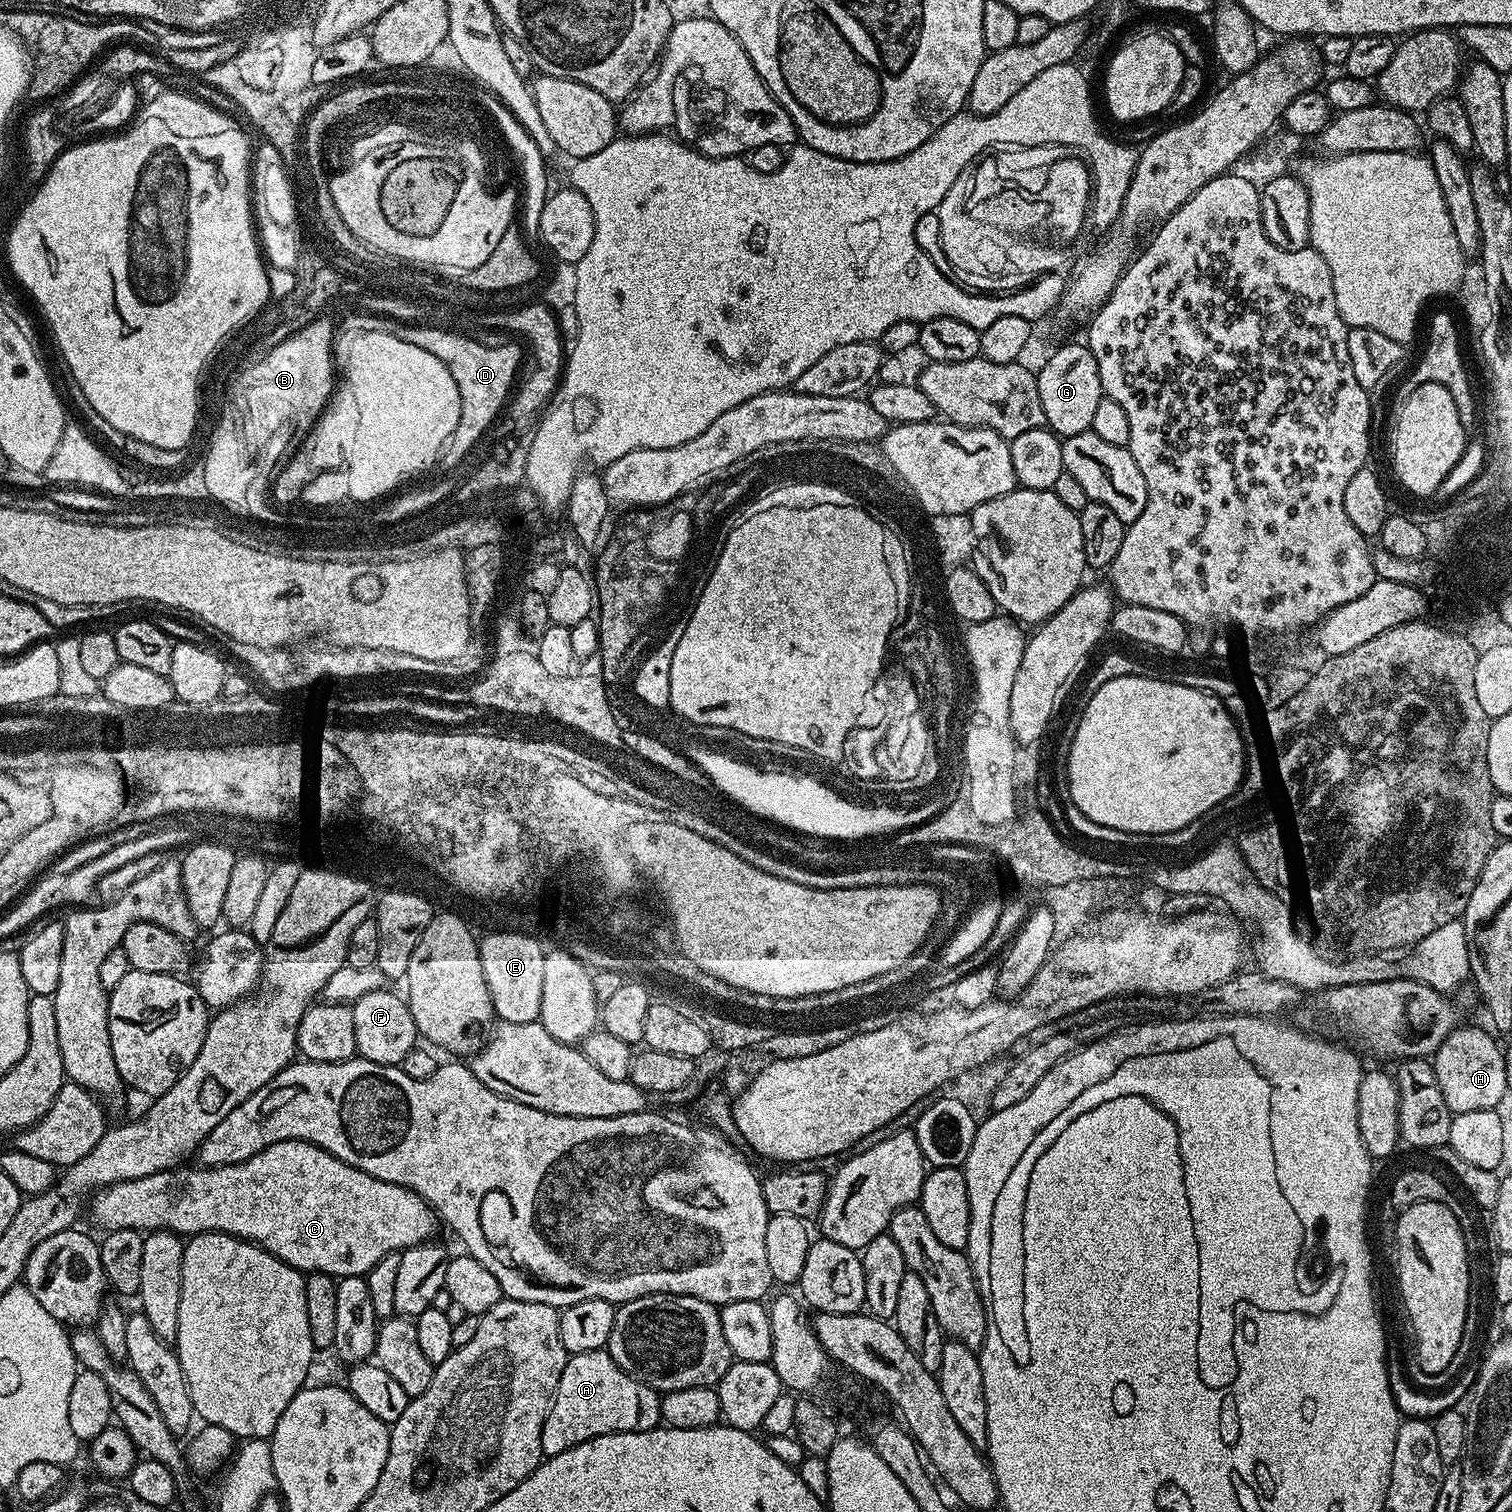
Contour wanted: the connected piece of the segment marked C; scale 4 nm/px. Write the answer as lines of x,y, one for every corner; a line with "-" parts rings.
274,1142
274,1146
266,1146
266,1150
246,1158
246,1162
219,1164
217,1168
188,1167
100,1189
90,1200
93,1222
108,1232
133,1228
147,1234
160,1229
175,1232
181,1238
191,1238
199,1232
225,1232
228,1236
260,1245
299,1272
321,1272
337,1278
367,1277
368,1271
382,1262
386,1254
413,1248
435,1237
432,1235
438,1225
437,1213
417,1192
382,1182
310,1142

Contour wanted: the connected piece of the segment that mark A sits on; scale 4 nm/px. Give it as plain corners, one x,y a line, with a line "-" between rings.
607,1350
598,1352
578,1352
569,1355
566,1366
562,1370
562,1378
558,1378
558,1390
552,1403
550,1414
542,1426
542,1450
545,1457
562,1454
562,1450
570,1450
587,1440
593,1440
606,1434
619,1432
648,1432
661,1423
661,1393
634,1376
629,1376
614,1362

